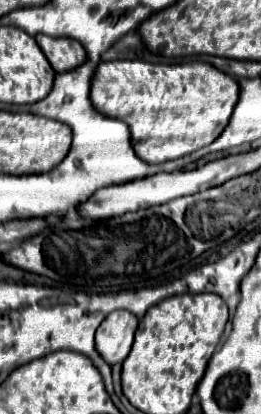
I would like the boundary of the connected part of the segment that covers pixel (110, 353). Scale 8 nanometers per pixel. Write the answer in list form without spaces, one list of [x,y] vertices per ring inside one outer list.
[[[112,311],[96,331],[96,349],[108,365],[122,363],[132,347],[138,319],[128,311]]]

